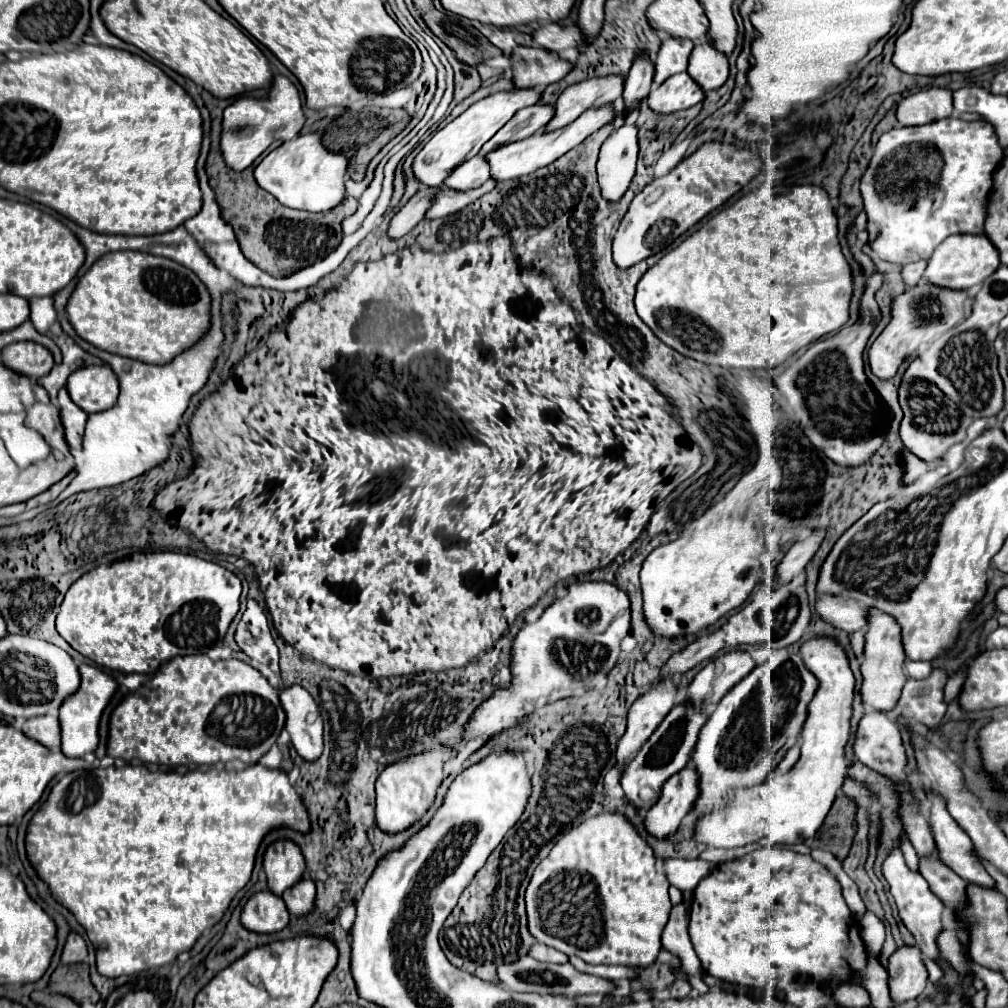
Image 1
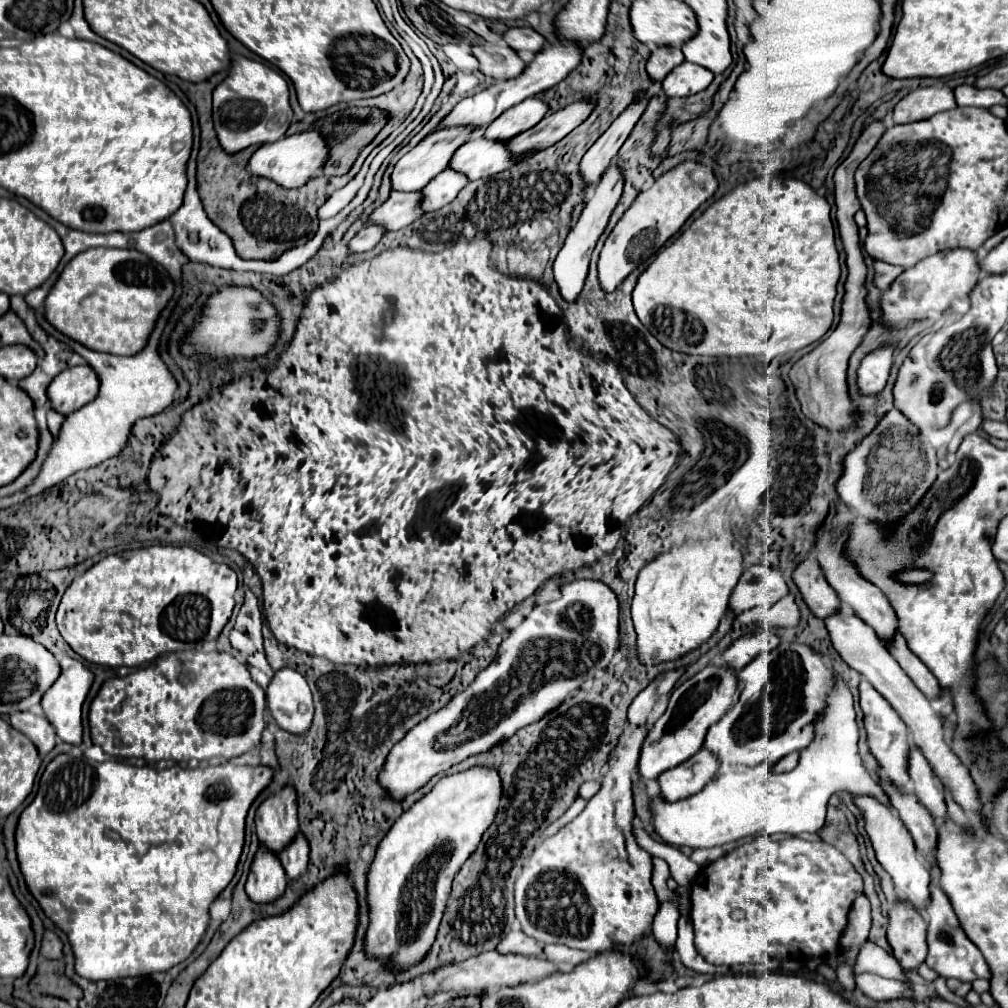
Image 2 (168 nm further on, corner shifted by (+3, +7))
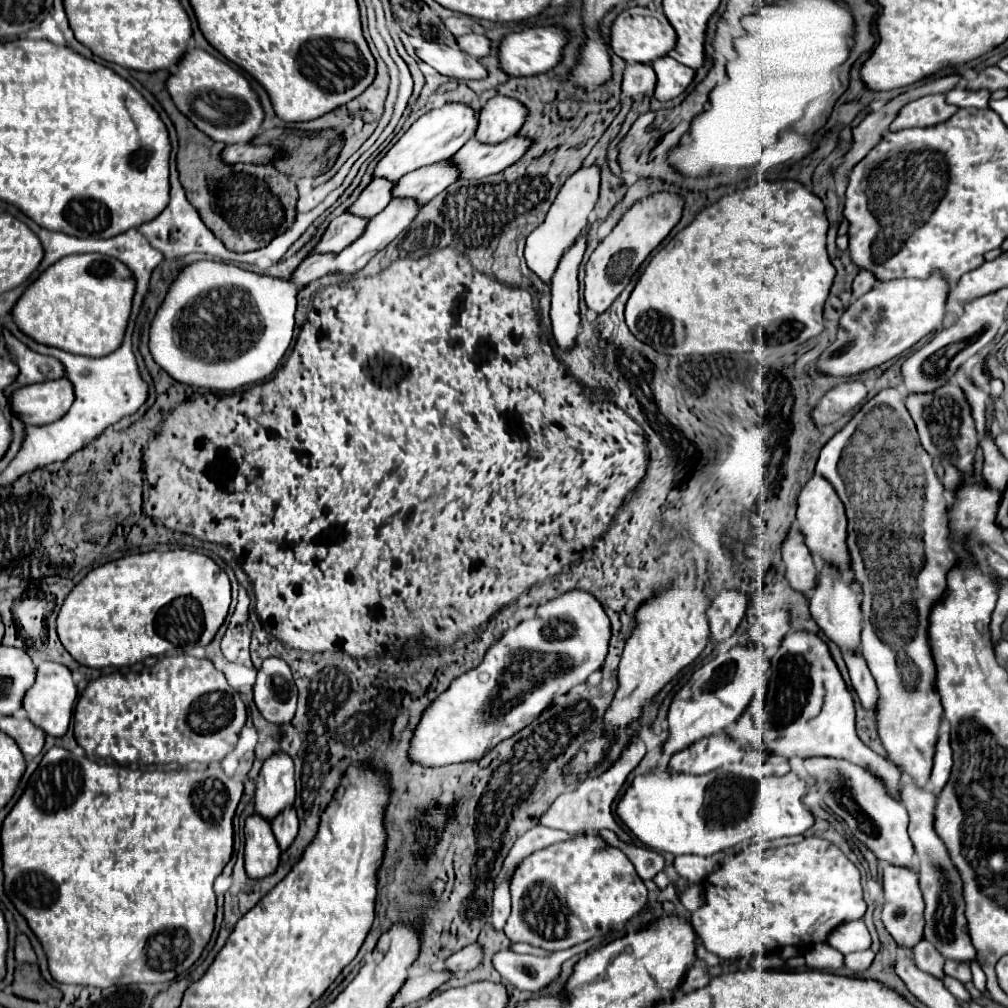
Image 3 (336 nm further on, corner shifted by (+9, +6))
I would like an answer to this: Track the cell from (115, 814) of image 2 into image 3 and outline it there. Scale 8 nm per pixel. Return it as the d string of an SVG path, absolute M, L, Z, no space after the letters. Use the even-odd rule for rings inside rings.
M51 748L43 756L39 768L29 778L29 784L23 790L17 804L3 820L1 860L3 860L3 874L5 874L5 882L3 882L5 894L13 902L17 912L27 920L29 928L41 942L53 980L57 980L59 984L79 984L79 986L95 986L95 988L125 986L125 984L157 984L157 982L169 982L177 978L181 972L185 972L187 968L191 968L213 934L215 912L217 912L213 882L233 854L233 816L241 800L241 794L243 794L243 784L233 778L227 778L219 764L211 764L207 770L141 772L141 770L131 770L121 766L99 766L87 756L79 758L65 748ZM171 938L175 938L175 962L173 962L173 948L169 944Z

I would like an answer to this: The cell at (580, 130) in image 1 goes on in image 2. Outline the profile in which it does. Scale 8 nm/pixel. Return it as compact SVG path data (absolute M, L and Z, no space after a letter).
M477 137L467 141L467 145L459 147L449 165L465 173L471 181L475 181L507 171L529 157L531 155L523 157L511 153L503 141L489 141L485 137Z

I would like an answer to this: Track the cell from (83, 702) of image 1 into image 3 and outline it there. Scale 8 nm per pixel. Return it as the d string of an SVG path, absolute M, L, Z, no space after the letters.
M41 662L37 666L35 684L25 692L23 708L27 712L27 718L37 728L45 730L45 734L63 736L69 728L69 722L71 722L71 712L73 712L75 698L77 698L77 686L71 680L69 668L63 666L63 664L57 664L57 662Z

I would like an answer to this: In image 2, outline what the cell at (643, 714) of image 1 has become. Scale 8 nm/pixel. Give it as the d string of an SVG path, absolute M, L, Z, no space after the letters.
M645 725L629 727L607 759L601 789L587 807L555 835L547 837L533 855L525 861L521 875L515 881L515 915L521 931L539 943L561 943L573 949L589 951L591 955L611 951L615 945L631 945L645 937L659 911L659 901L651 883L653 859L643 851L633 835L635 807L631 797L631 771L639 759L641 743L647 735Z

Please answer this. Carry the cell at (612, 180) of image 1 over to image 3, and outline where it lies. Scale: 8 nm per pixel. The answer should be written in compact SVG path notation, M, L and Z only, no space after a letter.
M585 236L577 240L577 246L561 258L561 266L557 274L553 274L551 286L551 326L553 338L559 348L571 350L575 348L579 334L579 282L577 270L585 252Z

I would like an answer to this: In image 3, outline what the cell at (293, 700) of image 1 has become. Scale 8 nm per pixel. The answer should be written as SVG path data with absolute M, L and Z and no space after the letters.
M263 660L253 686L253 700L265 720L273 724L291 722L297 708L297 686L285 660Z

